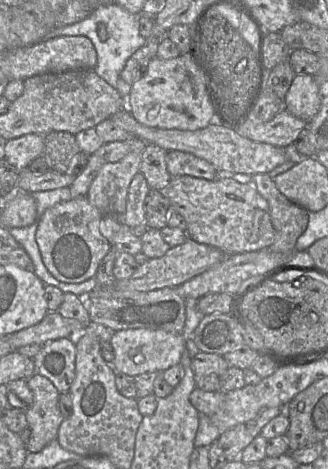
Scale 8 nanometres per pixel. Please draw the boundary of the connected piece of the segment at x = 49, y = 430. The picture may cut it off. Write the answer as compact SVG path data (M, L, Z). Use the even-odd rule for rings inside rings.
M40 374L30 377L27 384L33 393L33 403L25 411L31 433L26 450L37 453L58 437L58 430L63 421L59 409L60 393Z

